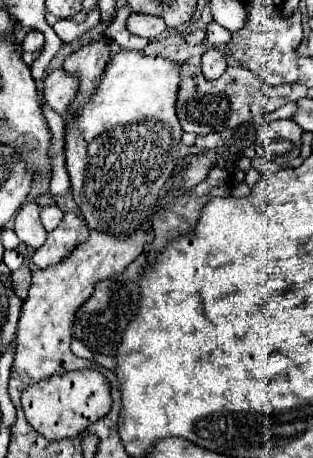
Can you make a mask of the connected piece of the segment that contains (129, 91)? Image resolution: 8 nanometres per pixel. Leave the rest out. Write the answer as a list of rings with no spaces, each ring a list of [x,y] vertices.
[[[120,50],[106,66],[104,78],[96,90],[96,94],[90,98],[90,102],[86,102],[86,106],[78,112],[78,116],[66,126],[66,168],[70,174],[70,186],[72,186],[72,196],[74,202],[78,202],[78,208],[88,224],[90,230],[102,230],[108,232],[112,236],[130,236],[132,232],[140,230],[142,224],[152,216],[158,198],[162,196],[166,182],[170,180],[174,168],[180,162],[180,136],[182,136],[182,126],[176,118],[176,96],[178,96],[178,88],[180,88],[180,64],[162,56],[146,56],[142,52],[134,52],[134,50]]]

